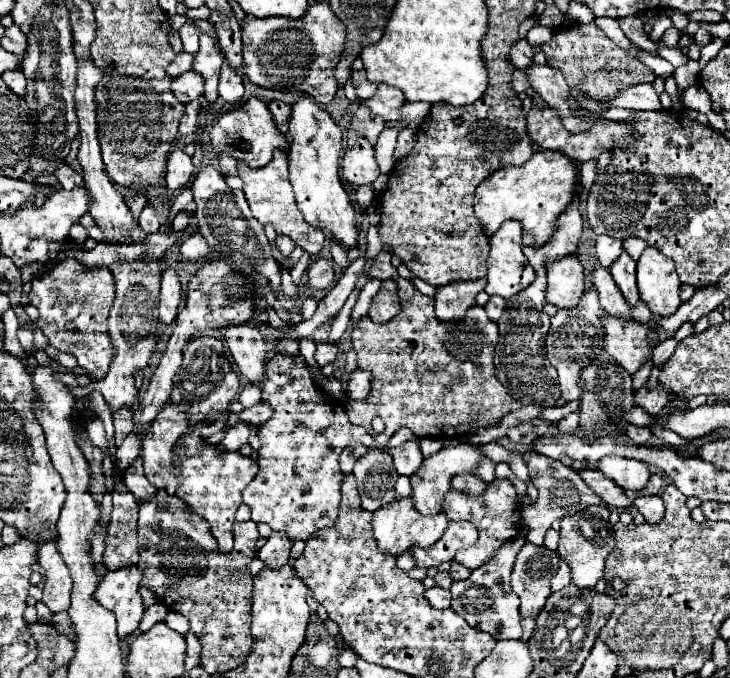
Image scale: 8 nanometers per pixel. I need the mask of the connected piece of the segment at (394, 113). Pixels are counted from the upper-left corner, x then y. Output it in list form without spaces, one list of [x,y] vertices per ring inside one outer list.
[[[386,83],[378,85],[378,91],[374,97],[364,99],[362,103],[374,113],[380,115],[384,121],[388,123],[396,123],[400,119],[398,115],[398,107],[404,103],[404,93],[398,87],[390,87]]]

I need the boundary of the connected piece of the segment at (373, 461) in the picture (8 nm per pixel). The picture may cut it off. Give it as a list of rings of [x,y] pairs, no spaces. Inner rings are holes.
[[[384,449],[368,451],[356,461],[352,473],[356,477],[364,509],[376,511],[394,499],[394,485],[400,475],[394,469],[392,457]]]

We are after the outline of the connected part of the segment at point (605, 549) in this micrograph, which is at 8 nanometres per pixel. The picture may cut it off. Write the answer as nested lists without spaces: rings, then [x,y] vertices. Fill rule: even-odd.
[[[592,505],[592,511],[584,509],[584,511],[578,511],[574,517],[566,515],[562,519],[558,553],[570,565],[572,583],[580,589],[594,589],[598,579],[604,575],[606,557],[610,555],[610,551],[616,549],[616,537],[614,537],[608,517],[610,517],[610,511],[606,505]],[[590,519],[592,519],[592,523],[590,523]]]

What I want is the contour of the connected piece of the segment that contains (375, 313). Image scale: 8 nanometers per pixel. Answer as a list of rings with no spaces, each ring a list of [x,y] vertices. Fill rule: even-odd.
[[[384,281],[380,291],[372,299],[370,319],[374,323],[384,323],[400,311],[400,297],[396,295],[396,281]]]

